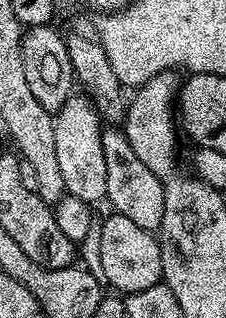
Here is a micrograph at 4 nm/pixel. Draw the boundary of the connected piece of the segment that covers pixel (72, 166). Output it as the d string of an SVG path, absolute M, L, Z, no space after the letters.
M74 95L63 103L63 107L53 118L55 127L55 156L59 171L63 175L65 192L70 197L81 201L96 203L106 200L107 163L103 160L103 143L101 134L103 122L98 116L96 107L85 95Z

